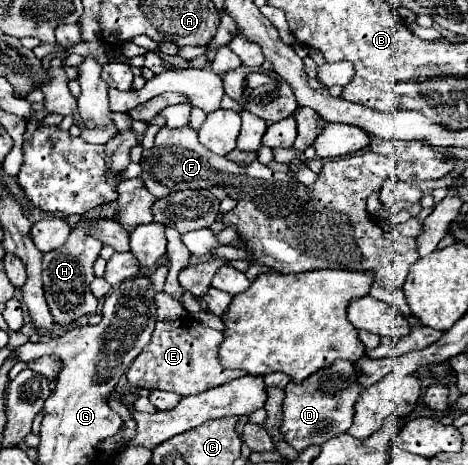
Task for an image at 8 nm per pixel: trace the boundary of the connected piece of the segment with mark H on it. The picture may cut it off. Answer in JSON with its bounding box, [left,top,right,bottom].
[43,202,115,324]

